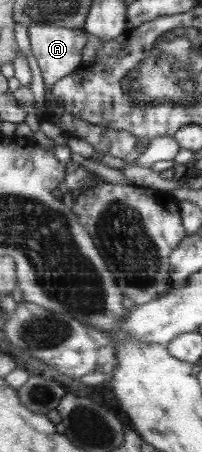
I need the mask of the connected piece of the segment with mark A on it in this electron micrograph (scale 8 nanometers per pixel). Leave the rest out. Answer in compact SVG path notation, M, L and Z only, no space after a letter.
M30 24L27 28L28 39L30 39L30 51L34 59L38 61L38 67L42 71L44 88L46 91L46 111L45 118L51 123L60 123L63 111L56 111L52 103L52 91L59 80L69 76L70 73L81 66L82 52L86 47L86 31L84 29L67 29L53 26L52 24Z

